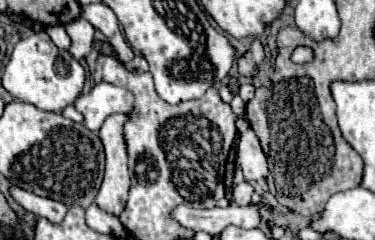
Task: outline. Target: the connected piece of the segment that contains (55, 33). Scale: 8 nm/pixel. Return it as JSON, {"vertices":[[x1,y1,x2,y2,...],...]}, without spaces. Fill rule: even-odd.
{"vertices":[[62,25,48,27,46,31,48,31,50,39,52,39,60,49,68,49,68,47,70,47,70,37,68,37,68,33,66,33,66,29,64,29]]}

